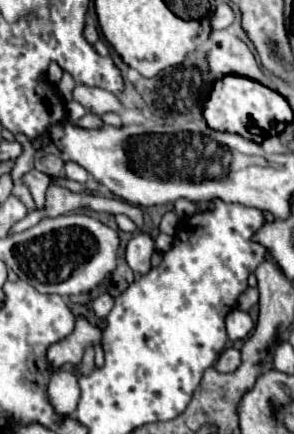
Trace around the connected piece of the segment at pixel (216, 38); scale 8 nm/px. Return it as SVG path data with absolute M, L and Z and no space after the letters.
M225 30L211 32L209 44L211 48L207 52L207 62L209 62L209 72L213 78L209 83L219 80L223 74L239 74L269 86L269 78L259 68L247 44L243 44L237 36Z

